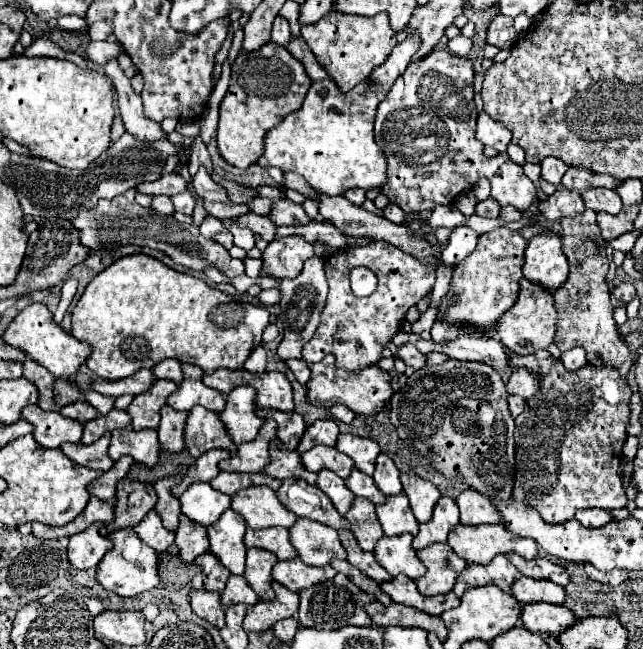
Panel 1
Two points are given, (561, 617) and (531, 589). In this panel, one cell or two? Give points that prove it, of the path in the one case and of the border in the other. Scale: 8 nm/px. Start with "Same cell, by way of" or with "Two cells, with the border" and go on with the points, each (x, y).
Two cells, with the border (522, 606), (526, 604), (533, 604), (536, 602), (547, 602), (548, 604), (563, 605)

